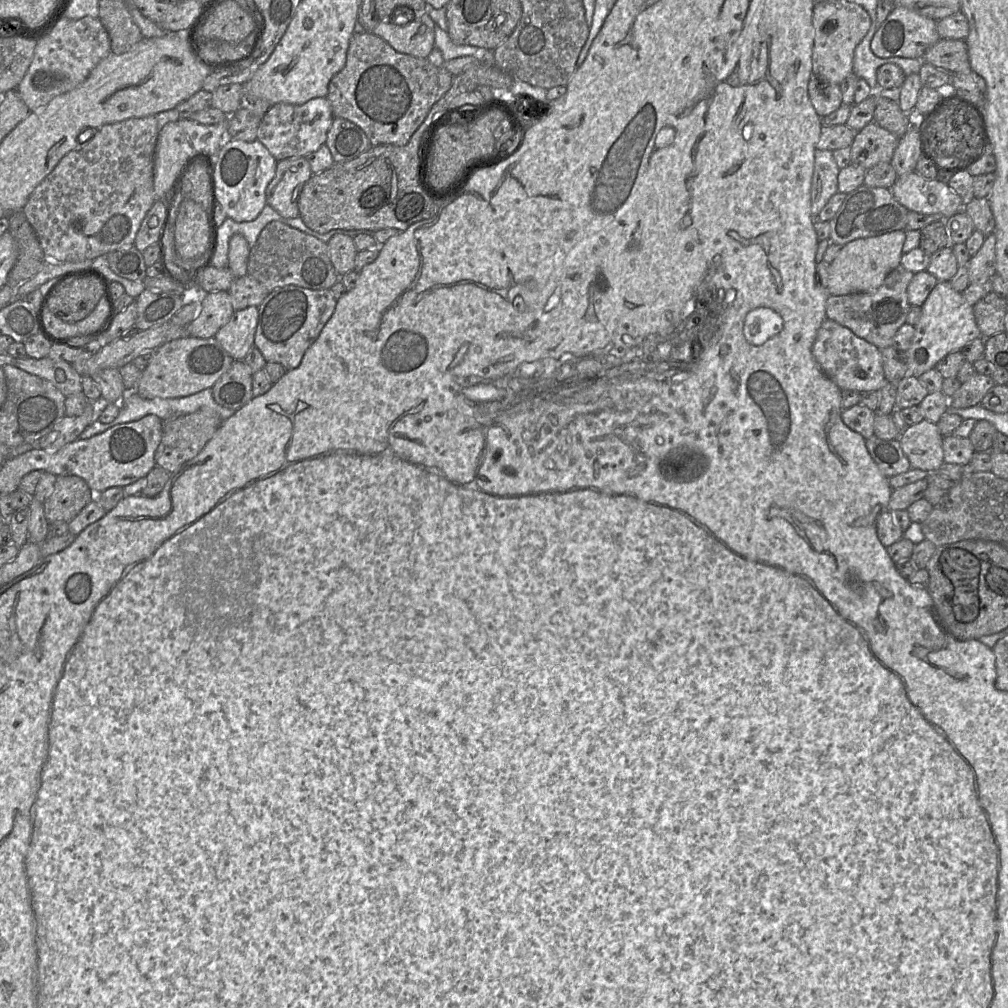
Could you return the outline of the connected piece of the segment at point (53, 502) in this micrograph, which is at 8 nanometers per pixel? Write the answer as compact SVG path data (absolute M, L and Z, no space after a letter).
M73 475L57 476L53 490L43 503L44 515L49 524L71 522L92 500L94 493L80 477Z

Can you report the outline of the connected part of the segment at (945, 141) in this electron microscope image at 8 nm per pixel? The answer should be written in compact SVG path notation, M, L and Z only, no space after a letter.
M948 101L924 126L920 126L919 130L924 155L933 160L941 170L965 165L983 154L987 135L983 115L978 109L961 101Z

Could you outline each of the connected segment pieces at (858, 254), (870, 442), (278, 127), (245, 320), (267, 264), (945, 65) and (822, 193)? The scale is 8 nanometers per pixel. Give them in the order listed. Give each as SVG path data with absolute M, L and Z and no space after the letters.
M905 230L853 240L843 245L828 266L827 291L830 295L870 293L881 286L887 275L900 265Z
M872 436L865 441L870 456L887 478L912 468L898 439L883 440Z
M327 97L314 98L301 105L274 104L265 113L258 128L257 140L276 161L305 157L317 151L325 142L334 116Z
M258 306L234 311L229 321L215 334L216 341L234 361L243 361L253 347L258 316Z
M271 222L261 231L249 254L247 274L268 292L288 285L330 289L340 279L331 263L327 243L281 222Z
M941 38L926 51L923 61L951 74L971 70L968 47L963 40Z
M815 150L810 188L810 212L816 219L828 200L838 192L837 176L839 171L832 151Z

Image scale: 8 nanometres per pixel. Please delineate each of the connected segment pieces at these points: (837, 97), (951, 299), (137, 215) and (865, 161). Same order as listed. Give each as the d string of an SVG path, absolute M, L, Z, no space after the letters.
M813 74L808 84L808 95L820 118L831 114L842 105L840 85L825 81Z
M948 281L938 282L930 292L921 306L920 318L914 327L915 334L905 354L909 371L907 375L915 377L935 368L945 356L961 351L969 342L981 337L973 306L966 301L962 293L955 291Z
M174 108L104 125L86 144L77 146L59 161L22 208L47 260L94 260L134 243L141 222L157 201L153 188L153 160L158 133L164 125L179 119L179 112Z
M875 122L857 131L850 146L850 160L868 170L881 162L890 162L899 138Z

